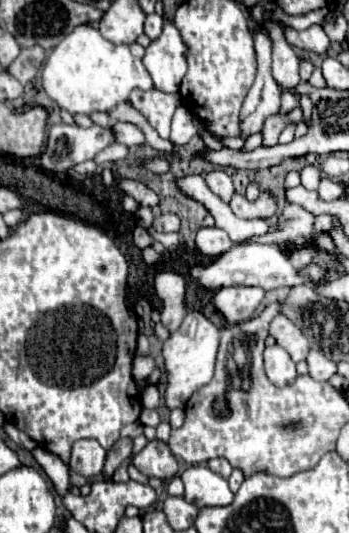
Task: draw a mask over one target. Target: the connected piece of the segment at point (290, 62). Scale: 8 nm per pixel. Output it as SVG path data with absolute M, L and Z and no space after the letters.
M269 20L269 22L265 22L265 30L267 30L269 38L273 40L273 64L271 64L273 78L287 88L297 86L301 82L301 78L299 78L299 52L295 50L295 46L291 46L285 40L283 28L279 24Z

